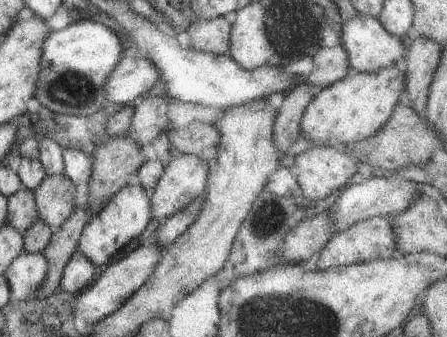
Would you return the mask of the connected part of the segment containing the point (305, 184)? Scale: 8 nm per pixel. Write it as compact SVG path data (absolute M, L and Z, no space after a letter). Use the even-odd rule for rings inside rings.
M310 146L299 153L293 161L295 179L301 196L311 201L320 202L333 191L346 186L351 176L357 171L358 162L353 157L347 157L343 149L338 146Z

